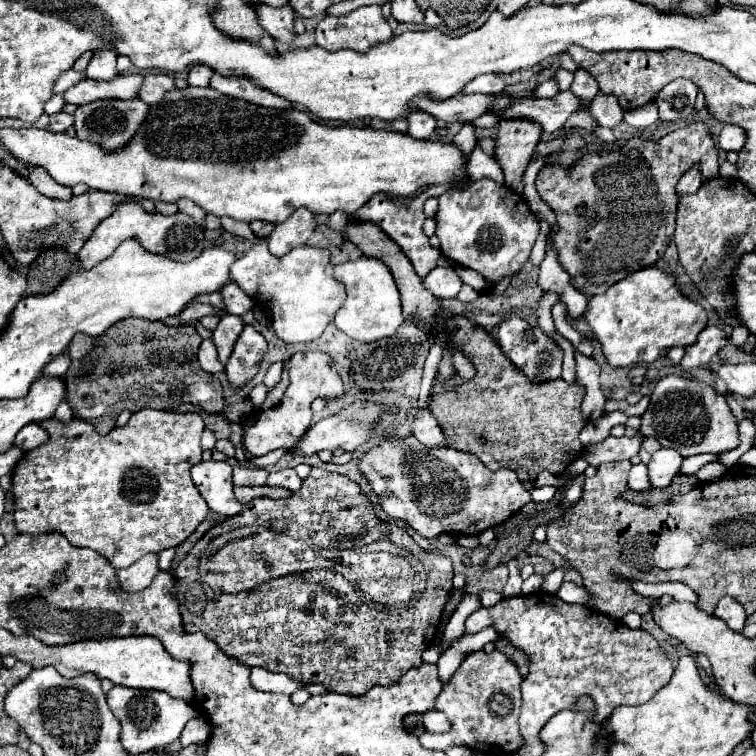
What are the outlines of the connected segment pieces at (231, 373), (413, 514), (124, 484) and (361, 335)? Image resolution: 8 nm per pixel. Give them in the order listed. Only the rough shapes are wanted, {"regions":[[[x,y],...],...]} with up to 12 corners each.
{"regions":[[[246,324],[226,364],[234,388],[258,372],[264,336]],[[380,442],[358,468],[424,538],[480,534],[530,502],[474,454]],[[50,418],[14,524],[128,568],[234,516],[204,420]],[[386,264],[334,266],[346,302],[334,324],[358,342],[396,334],[404,316]]]}

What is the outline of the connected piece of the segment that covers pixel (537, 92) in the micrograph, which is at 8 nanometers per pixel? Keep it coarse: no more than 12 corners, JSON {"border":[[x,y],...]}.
{"border":[[554,80],[536,86],[528,96],[552,98],[558,94]]}

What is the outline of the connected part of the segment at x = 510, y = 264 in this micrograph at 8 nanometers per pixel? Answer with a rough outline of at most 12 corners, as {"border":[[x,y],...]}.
{"border":[[482,178],[438,198],[440,252],[490,284],[530,258],[538,220]]}

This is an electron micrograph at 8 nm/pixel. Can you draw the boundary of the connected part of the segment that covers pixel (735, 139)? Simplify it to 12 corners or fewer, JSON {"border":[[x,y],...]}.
{"border":[[722,128],[718,146],[738,152],[746,140],[744,128]]}

